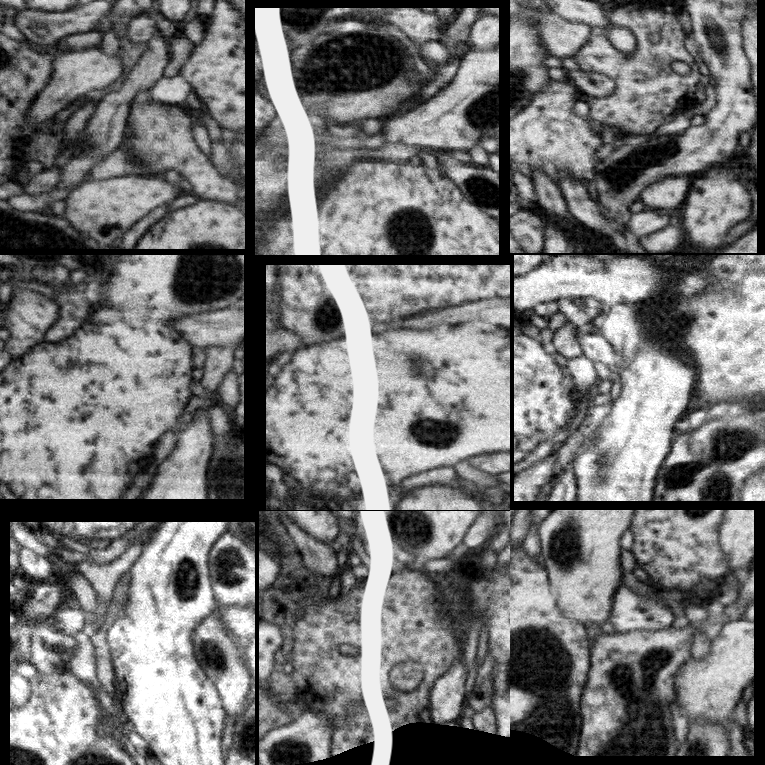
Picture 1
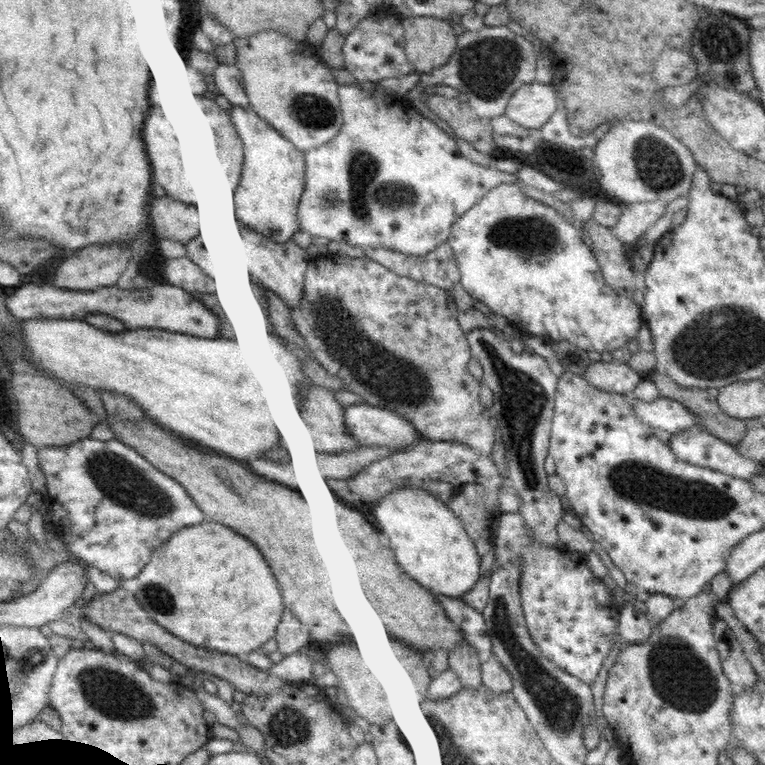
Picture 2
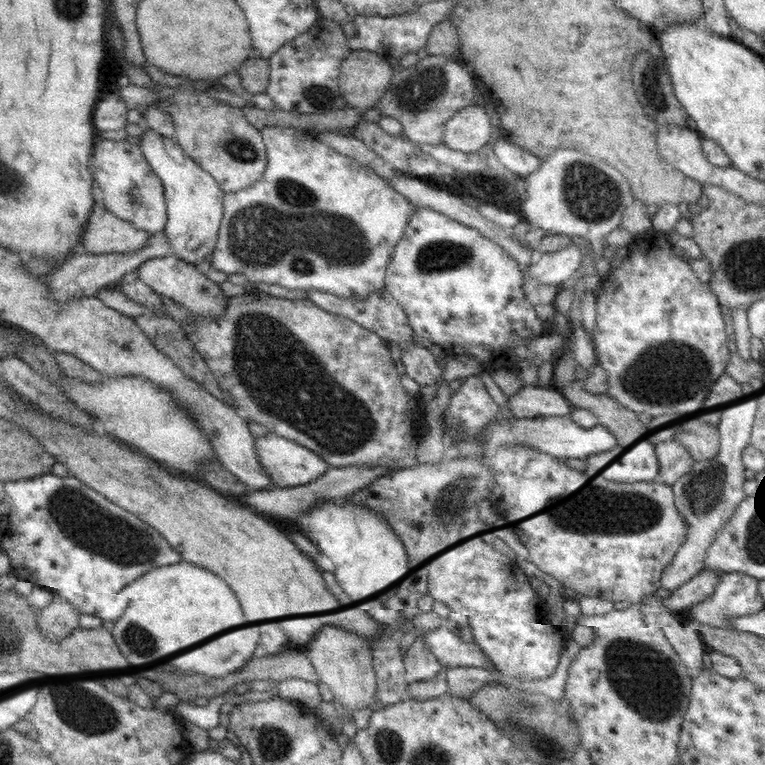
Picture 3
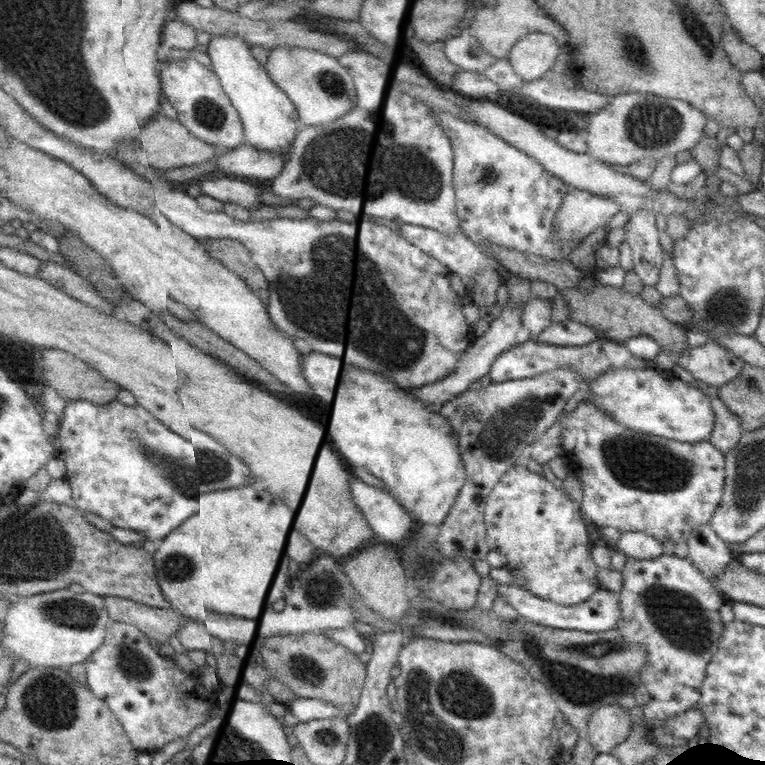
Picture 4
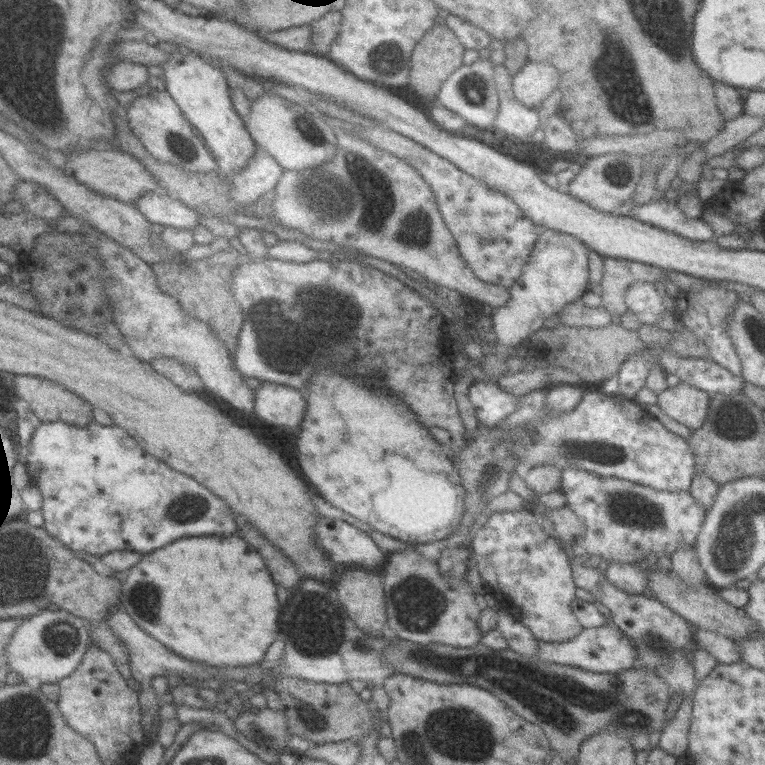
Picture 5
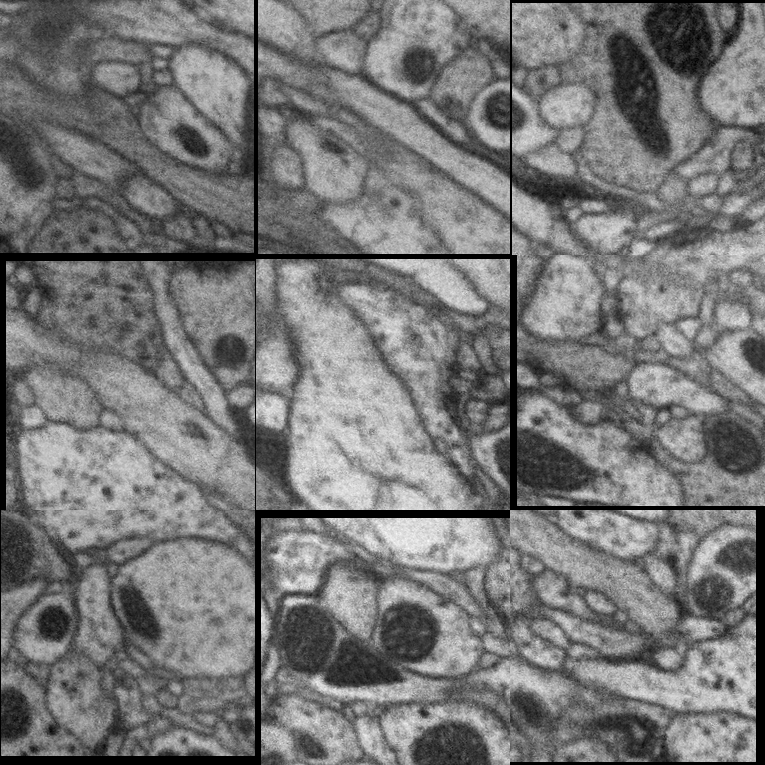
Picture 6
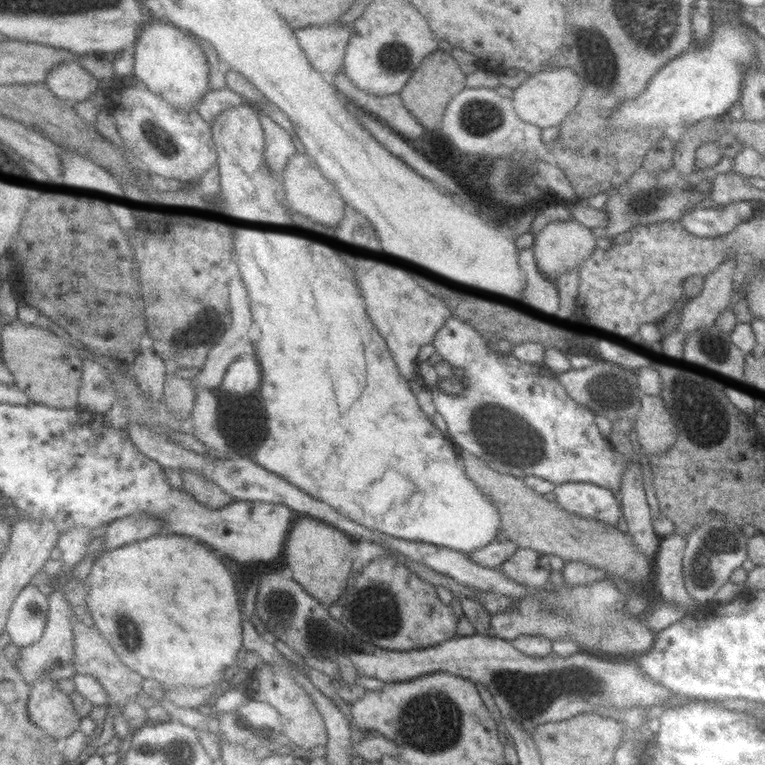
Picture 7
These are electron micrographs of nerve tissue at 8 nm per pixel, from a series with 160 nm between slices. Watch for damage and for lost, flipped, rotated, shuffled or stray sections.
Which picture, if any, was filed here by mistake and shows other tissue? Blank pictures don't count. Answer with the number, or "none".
1

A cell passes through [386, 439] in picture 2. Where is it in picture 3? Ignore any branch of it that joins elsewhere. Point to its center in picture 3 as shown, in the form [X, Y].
[287, 464]

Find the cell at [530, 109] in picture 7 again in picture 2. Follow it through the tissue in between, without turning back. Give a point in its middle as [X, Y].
[532, 105]

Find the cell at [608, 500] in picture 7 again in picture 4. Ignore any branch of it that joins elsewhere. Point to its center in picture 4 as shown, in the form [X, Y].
[632, 482]

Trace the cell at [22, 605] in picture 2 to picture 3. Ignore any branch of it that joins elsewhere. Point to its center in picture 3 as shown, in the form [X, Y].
[60, 618]

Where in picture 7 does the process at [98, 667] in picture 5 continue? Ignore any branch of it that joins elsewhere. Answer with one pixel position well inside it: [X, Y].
[47, 708]

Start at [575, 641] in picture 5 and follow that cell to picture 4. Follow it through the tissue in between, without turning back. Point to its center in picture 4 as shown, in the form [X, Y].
[601, 612]

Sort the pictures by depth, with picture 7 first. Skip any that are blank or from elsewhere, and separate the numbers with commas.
7, 6, 5, 4, 3, 2

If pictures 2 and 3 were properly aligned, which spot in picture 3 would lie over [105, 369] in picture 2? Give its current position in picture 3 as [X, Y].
[67, 406]

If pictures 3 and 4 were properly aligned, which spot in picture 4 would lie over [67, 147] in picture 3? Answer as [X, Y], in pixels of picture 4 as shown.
[150, 67]

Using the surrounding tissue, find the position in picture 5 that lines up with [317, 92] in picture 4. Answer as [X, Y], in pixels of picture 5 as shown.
[288, 132]

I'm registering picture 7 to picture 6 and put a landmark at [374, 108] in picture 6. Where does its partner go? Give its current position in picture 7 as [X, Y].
[342, 113]

